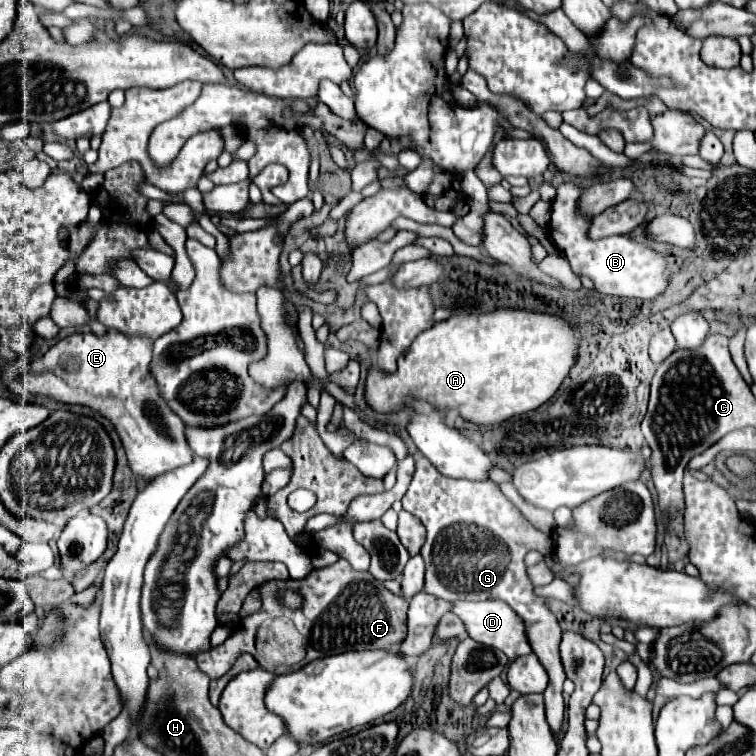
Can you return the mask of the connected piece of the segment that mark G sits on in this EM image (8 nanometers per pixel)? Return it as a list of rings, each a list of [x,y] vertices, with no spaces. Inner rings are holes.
[[[417,455],[415,457],[415,473],[413,481],[403,497],[403,509],[415,515],[427,529],[427,541],[421,549],[421,555],[425,559],[427,571],[425,571],[425,593],[435,595],[445,601],[487,601],[487,599],[499,599],[505,601],[523,621],[527,627],[527,637],[531,643],[533,653],[539,657],[543,667],[549,673],[549,685],[543,691],[545,697],[545,715],[547,723],[551,727],[553,737],[559,735],[563,717],[565,717],[565,701],[563,701],[563,681],[565,671],[561,667],[559,657],[559,643],[561,643],[561,627],[557,617],[549,611],[543,597],[537,597],[533,593],[533,583],[527,577],[525,571],[525,555],[531,549],[553,549],[553,541],[549,535],[535,529],[521,511],[499,491],[499,487],[493,481],[467,481],[467,479],[451,479],[441,475],[427,457]]]

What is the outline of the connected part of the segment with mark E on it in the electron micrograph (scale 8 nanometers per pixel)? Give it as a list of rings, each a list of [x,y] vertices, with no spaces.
[[[109,329],[109,333],[105,337],[97,337],[93,333],[87,333],[87,335],[77,333],[77,335],[69,335],[69,337],[61,339],[59,343],[55,343],[45,353],[45,357],[31,361],[27,367],[29,375],[23,373],[23,383],[27,385],[27,391],[31,395],[45,395],[59,403],[91,407],[93,411],[107,417],[113,423],[113,427],[125,447],[129,465],[141,485],[145,485],[149,479],[153,479],[157,475],[163,475],[171,469],[187,465],[193,459],[193,451],[189,449],[189,445],[185,441],[185,423],[167,407],[167,403],[163,401],[163,397],[157,389],[157,381],[149,373],[151,347],[153,347],[153,341],[147,337],[127,337],[115,329]]]

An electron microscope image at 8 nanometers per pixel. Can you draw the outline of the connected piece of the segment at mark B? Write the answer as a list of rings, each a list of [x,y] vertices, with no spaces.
[[[565,183],[557,187],[557,197],[553,199],[553,213],[549,221],[549,233],[555,239],[557,249],[569,261],[575,275],[589,277],[599,293],[633,297],[633,299],[653,299],[667,287],[667,261],[663,255],[645,247],[643,243],[631,241],[627,235],[613,235],[605,239],[591,241],[587,237],[589,219],[575,215],[575,203],[583,189]]]

